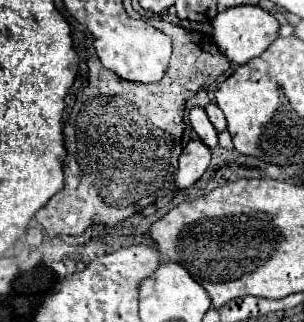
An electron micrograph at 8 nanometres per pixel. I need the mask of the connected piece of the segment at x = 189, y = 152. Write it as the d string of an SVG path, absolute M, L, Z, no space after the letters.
M191 139L181 155L179 155L179 169L175 175L175 185L177 187L191 187L209 167L211 161L211 151L203 141Z

